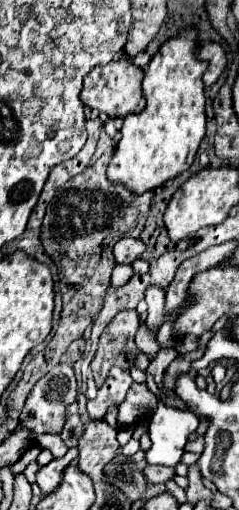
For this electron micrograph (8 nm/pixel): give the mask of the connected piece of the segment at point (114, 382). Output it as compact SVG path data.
M113 366L105 384L99 388L97 392L97 398L95 400L89 400L87 402L87 412L89 412L89 418L103 418L107 408L113 406L113 404L121 404L129 386L133 384L129 372L121 366Z

